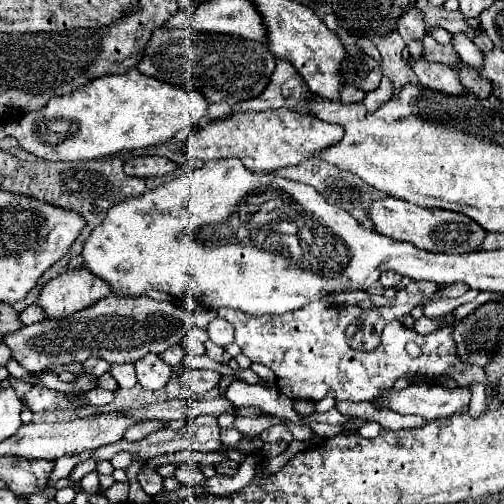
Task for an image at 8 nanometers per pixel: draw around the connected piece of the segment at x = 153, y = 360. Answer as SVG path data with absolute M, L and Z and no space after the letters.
M147 354L145 358L135 362L135 372L137 372L137 382L143 388L159 390L169 382L173 368L165 364L157 354Z

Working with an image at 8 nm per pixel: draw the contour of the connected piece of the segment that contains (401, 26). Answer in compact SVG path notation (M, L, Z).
M417 8L405 12L399 18L397 32L405 40L405 44L409 48L409 56L421 56L421 50L423 50L421 40L425 36L425 24L423 24L423 14Z

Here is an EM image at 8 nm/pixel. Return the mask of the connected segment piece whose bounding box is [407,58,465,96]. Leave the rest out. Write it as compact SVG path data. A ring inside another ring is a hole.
M423 58L407 60L409 66L413 68L413 72L419 78L419 84L423 84L423 88L431 88L431 92L447 92L449 96L461 96L465 92L465 88L459 82L459 76L455 70L451 70L445 64L437 64L437 62L427 62Z

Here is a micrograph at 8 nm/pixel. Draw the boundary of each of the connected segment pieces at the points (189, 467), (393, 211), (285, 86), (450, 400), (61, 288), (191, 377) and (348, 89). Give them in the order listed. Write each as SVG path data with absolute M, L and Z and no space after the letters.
M183 462L183 464L179 466L177 478L179 478L183 484L187 484L187 486L201 486L201 484L205 482L203 472L201 472L195 464L189 464L189 462Z
M385 196L371 204L371 220L375 224L375 230L383 236L389 236L393 240L409 242L421 250L429 252L447 252L447 254L467 254L467 252L481 252L481 244L487 232L475 224L475 220L469 220L467 216L451 210L437 210L437 208L421 208L411 202Z
M279 60L277 66L275 66L275 72L271 76L271 82L267 84L267 88L257 98L245 100L243 104L235 104L231 114L237 114L239 110L241 112L243 110L245 112L247 110L259 112L259 110L269 110L269 108L289 108L289 110L297 110L301 106L301 102L305 100L305 94L307 94L307 86L301 80L301 76L295 72L295 68L291 64Z
M409 384L401 392L389 390L375 400L379 408L391 408L399 414L417 414L425 420L467 412L469 402L469 388L445 388L441 384Z
M77 268L47 282L37 296L37 306L47 318L67 318L109 294L111 290L101 278Z
M185 370L179 380L181 384L191 390L193 394L205 394L207 390L215 388L217 382L219 382L219 374L217 372L211 372L211 370Z
M347 84L347 86L343 86L341 92L339 92L339 102L341 102L341 104L355 104L355 102L361 102L363 96L365 96L365 94L363 94L357 86Z

